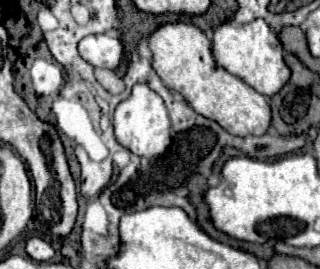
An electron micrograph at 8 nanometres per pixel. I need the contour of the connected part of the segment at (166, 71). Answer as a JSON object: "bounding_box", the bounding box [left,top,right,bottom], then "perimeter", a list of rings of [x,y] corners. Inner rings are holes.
{"bounding_box":[148,22,272,136],"perimeter":[[[188,22],[162,24],[148,36],[148,46],[152,52],[152,66],[156,74],[168,88],[180,92],[198,114],[218,122],[234,136],[266,134],[272,118],[268,100],[238,76],[216,66],[216,60],[210,52],[210,40],[200,28]]]}

